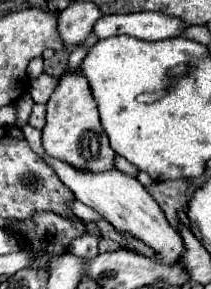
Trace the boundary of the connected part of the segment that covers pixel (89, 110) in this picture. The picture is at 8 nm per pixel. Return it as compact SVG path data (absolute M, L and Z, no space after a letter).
M65 74L59 80L53 96L47 102L47 124L43 126L43 148L49 156L67 162L69 166L83 172L105 172L115 168L115 152L103 136L99 124L99 112L87 88L87 80L79 74Z

